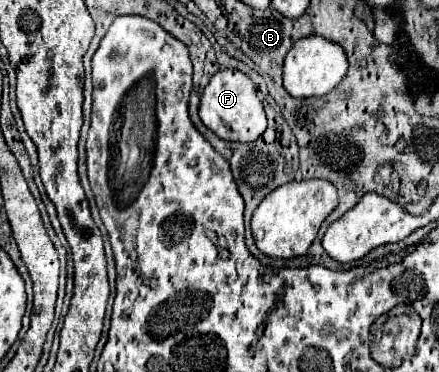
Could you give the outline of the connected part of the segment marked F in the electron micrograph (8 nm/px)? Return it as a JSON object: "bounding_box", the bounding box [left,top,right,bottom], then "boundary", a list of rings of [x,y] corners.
{"bounding_box":[199,69,267,143],"boundary":[[[219,69],[211,77],[211,81],[201,93],[199,117],[207,125],[207,129],[211,129],[215,135],[219,135],[225,141],[251,143],[267,127],[267,117],[263,111],[263,103],[257,97],[257,87],[245,73],[237,69]]]}

